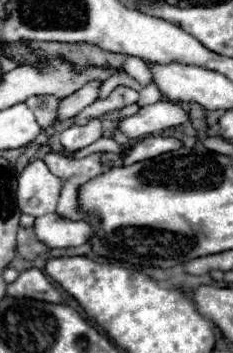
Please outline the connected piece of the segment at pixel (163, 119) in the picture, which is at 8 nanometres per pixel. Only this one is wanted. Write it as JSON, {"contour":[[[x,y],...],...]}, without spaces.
{"contour":[[[159,101],[155,105],[141,107],[135,115],[125,117],[119,121],[119,131],[125,133],[131,141],[161,133],[167,127],[177,127],[189,119],[187,111],[183,109],[181,103],[173,101]]]}

